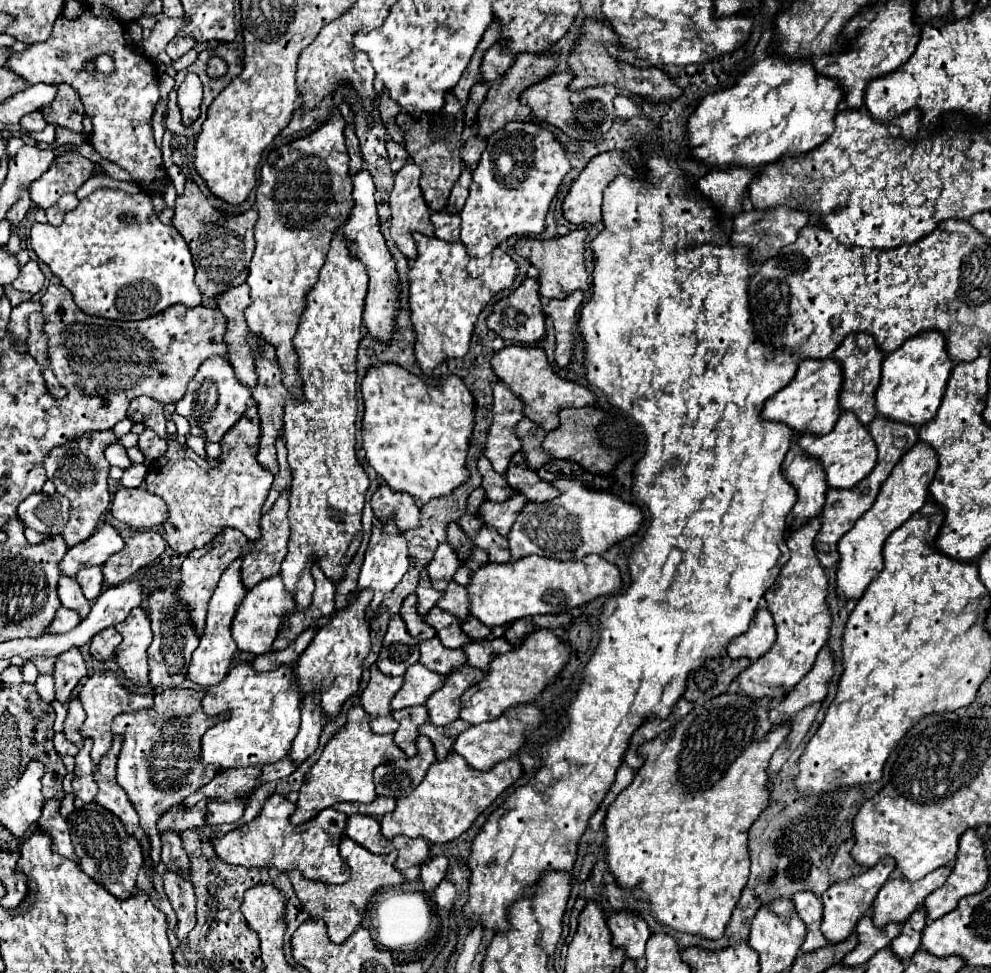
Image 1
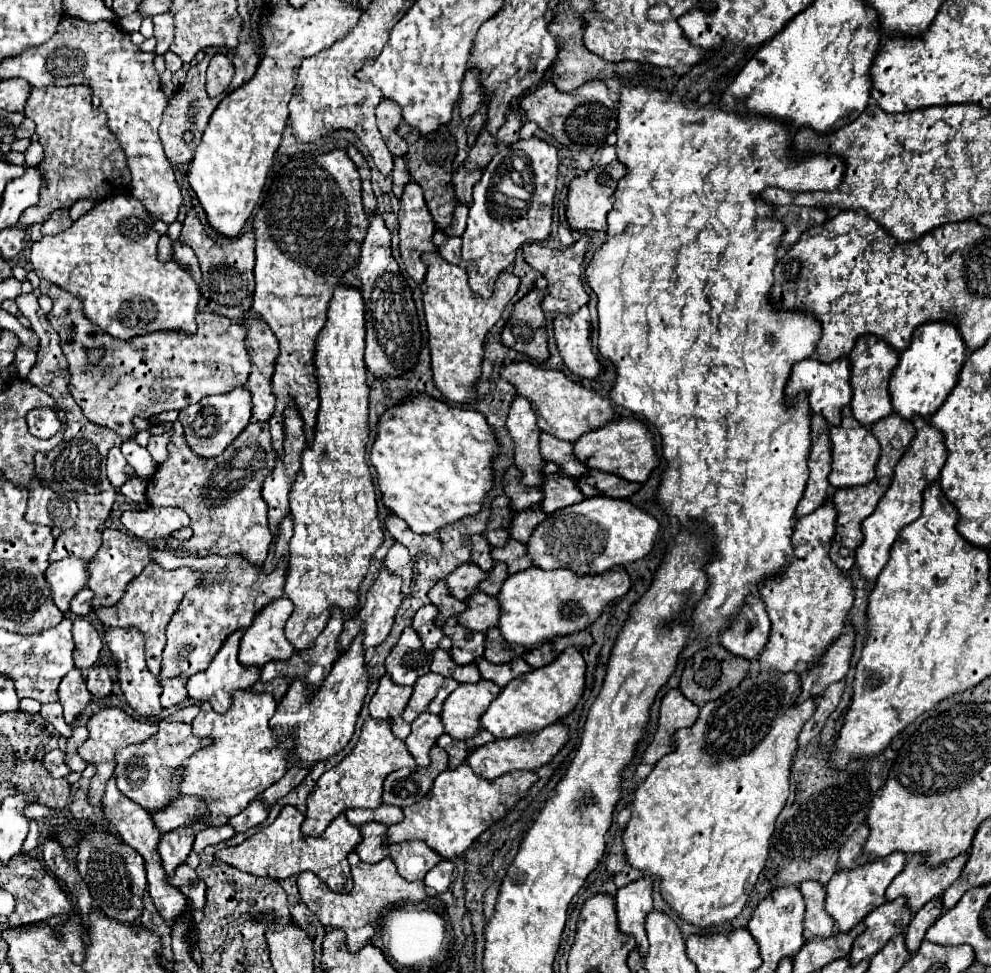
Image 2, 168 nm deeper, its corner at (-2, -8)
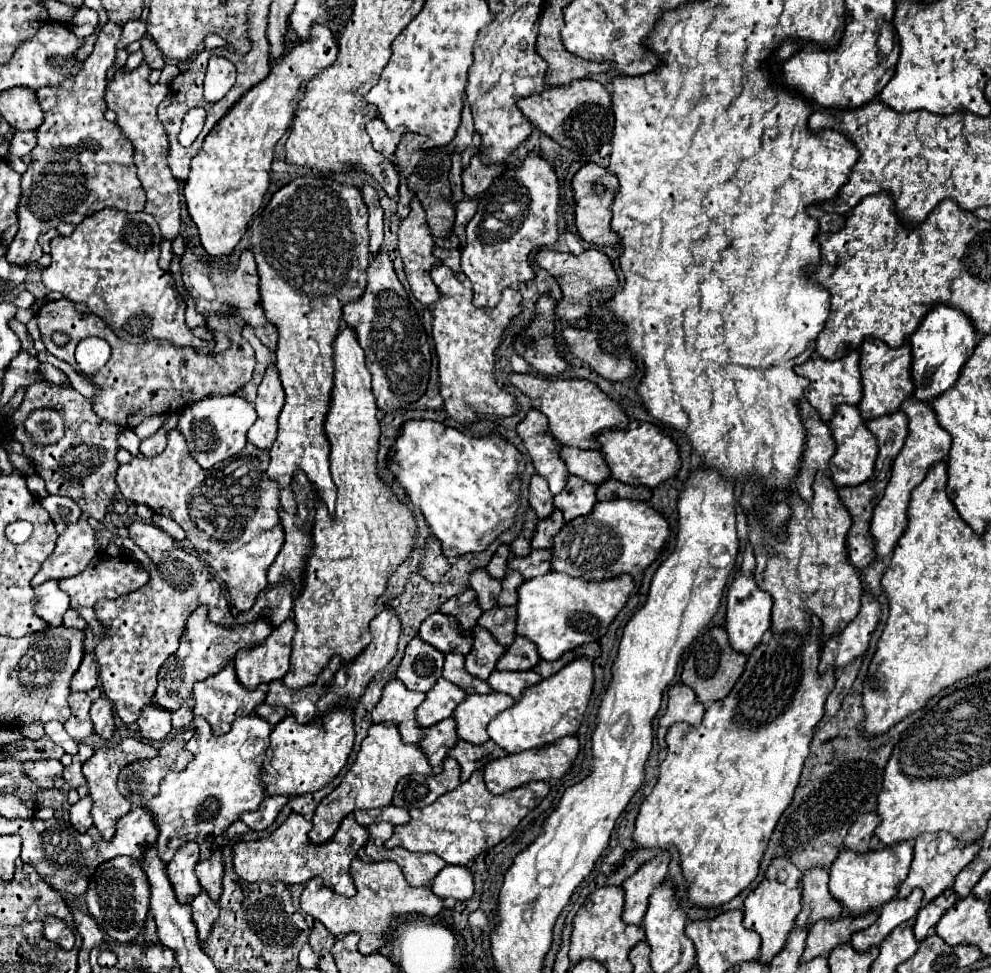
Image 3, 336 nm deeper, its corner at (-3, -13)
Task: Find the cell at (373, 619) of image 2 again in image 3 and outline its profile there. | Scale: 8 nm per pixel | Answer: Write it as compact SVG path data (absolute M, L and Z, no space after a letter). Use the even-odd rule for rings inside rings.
M386 605L382 609L382 613L370 621L370 633L372 633L370 645L350 663L342 663L342 667L336 671L332 683L328 687L324 687L326 695L322 695L322 699L318 701L318 715L328 711L330 707L342 703L342 699L348 699L348 703L356 705L358 697L364 693L364 689L370 683L370 679L374 677L374 673L384 669L390 663L390 659L396 655L396 645L398 645L398 637L400 637L400 619L396 617L396 611L390 605ZM346 675L348 675L348 681L346 681Z

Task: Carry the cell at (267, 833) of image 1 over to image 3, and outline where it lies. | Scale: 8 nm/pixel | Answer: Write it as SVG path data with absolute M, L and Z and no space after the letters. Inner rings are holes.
M290 813L288 819L268 837L258 841L240 841L232 847L234 851L234 871L246 881L282 881L286 885L304 885L312 877L322 877L324 885L338 895L352 897L356 893L354 881L350 877L350 861L368 841L368 829L360 827L350 813L334 833L334 837L322 845L314 845L308 839L310 823L296 813Z

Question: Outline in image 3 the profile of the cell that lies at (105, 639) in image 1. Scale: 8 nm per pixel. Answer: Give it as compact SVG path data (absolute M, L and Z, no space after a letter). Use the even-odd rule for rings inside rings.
M96 699L92 703L90 717L94 721L94 731L100 733L102 737L110 739L110 735L114 731L114 713L112 713L110 701L108 699Z

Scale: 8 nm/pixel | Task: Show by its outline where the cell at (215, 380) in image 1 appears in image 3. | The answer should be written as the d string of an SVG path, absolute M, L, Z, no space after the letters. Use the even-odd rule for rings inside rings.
M238 395L206 397L206 399L192 403L192 407L186 407L180 413L176 429L184 435L184 439L188 443L188 451L200 463L200 467L210 469L212 465L216 465L232 455L238 455L244 449L246 433L254 421L256 421L254 405L248 403L246 399L242 399Z

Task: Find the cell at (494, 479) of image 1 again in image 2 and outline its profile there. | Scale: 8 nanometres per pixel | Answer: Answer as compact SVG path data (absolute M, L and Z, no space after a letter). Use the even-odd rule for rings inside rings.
M511 466L505 474L505 494L511 498L511 508L513 510L527 510L533 504L539 504L543 500L543 492L539 488L529 488L521 484L521 472L517 466Z

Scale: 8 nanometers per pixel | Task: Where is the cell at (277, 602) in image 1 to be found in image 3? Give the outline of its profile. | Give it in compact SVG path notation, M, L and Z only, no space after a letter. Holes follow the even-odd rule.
M288 617L280 627L274 627L262 643L252 645L246 651L240 649L234 657L238 681L248 689L256 689L260 683L282 679L290 667L290 643L294 633L294 619Z

